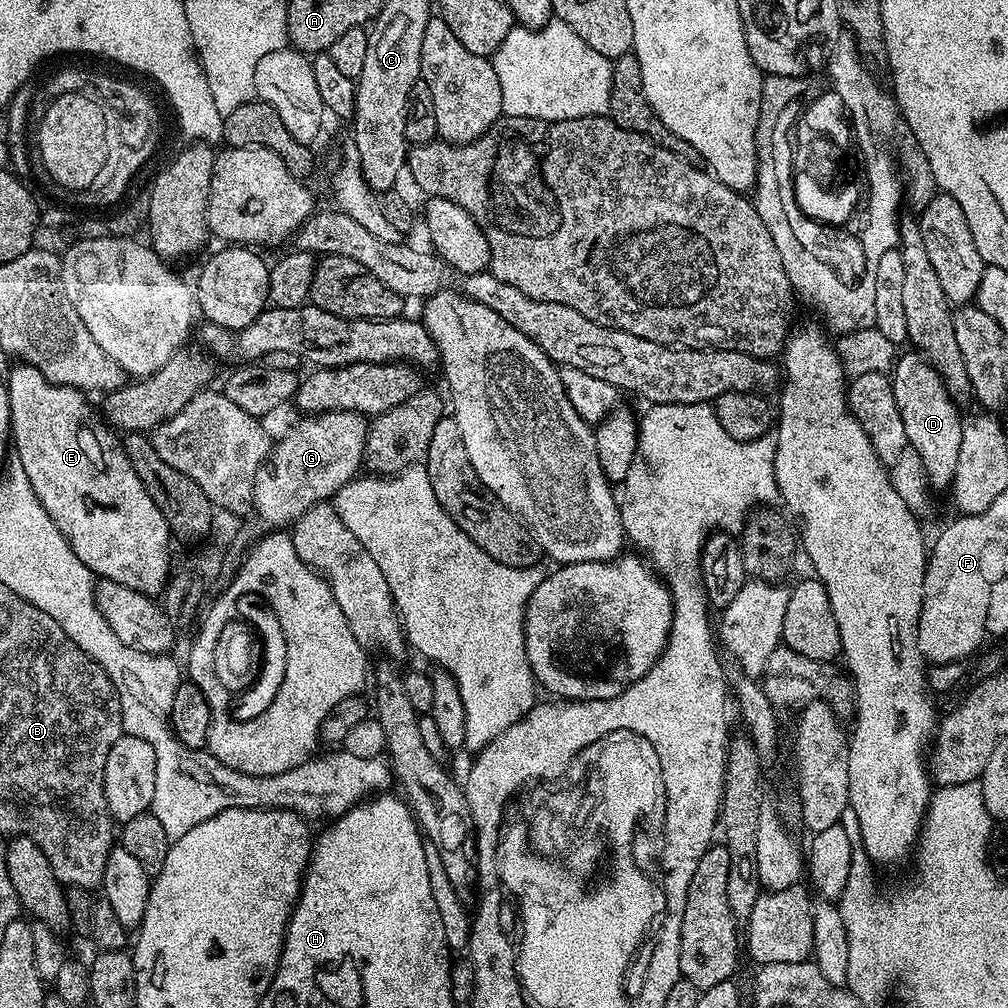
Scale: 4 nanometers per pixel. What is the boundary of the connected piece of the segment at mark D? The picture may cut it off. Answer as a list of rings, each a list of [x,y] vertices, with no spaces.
[[[915,350],[902,351],[895,357],[890,372],[894,402],[902,414],[902,426],[906,430],[908,447],[922,458],[922,466],[933,489],[951,489],[954,470],[958,470],[958,450],[962,446],[962,430],[965,421],[960,420],[957,401],[946,390],[942,378]]]

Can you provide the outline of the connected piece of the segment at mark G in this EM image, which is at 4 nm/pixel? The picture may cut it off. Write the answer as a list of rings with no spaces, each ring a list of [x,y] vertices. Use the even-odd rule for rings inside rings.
[[[322,412],[308,414],[300,419],[304,420],[298,421],[280,441],[275,441],[270,458],[254,474],[252,508],[268,530],[283,529],[280,528],[283,524],[291,525],[306,509],[331,501],[342,486],[357,479],[359,472],[356,471],[364,464],[369,421],[359,412]]]

